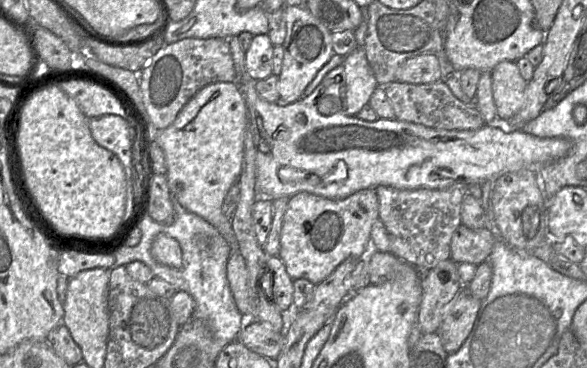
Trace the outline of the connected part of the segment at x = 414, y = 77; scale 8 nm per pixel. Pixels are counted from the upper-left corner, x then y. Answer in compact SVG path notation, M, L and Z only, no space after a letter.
M423 53L406 60L395 74L396 81L427 84L442 79L438 57L435 53Z

